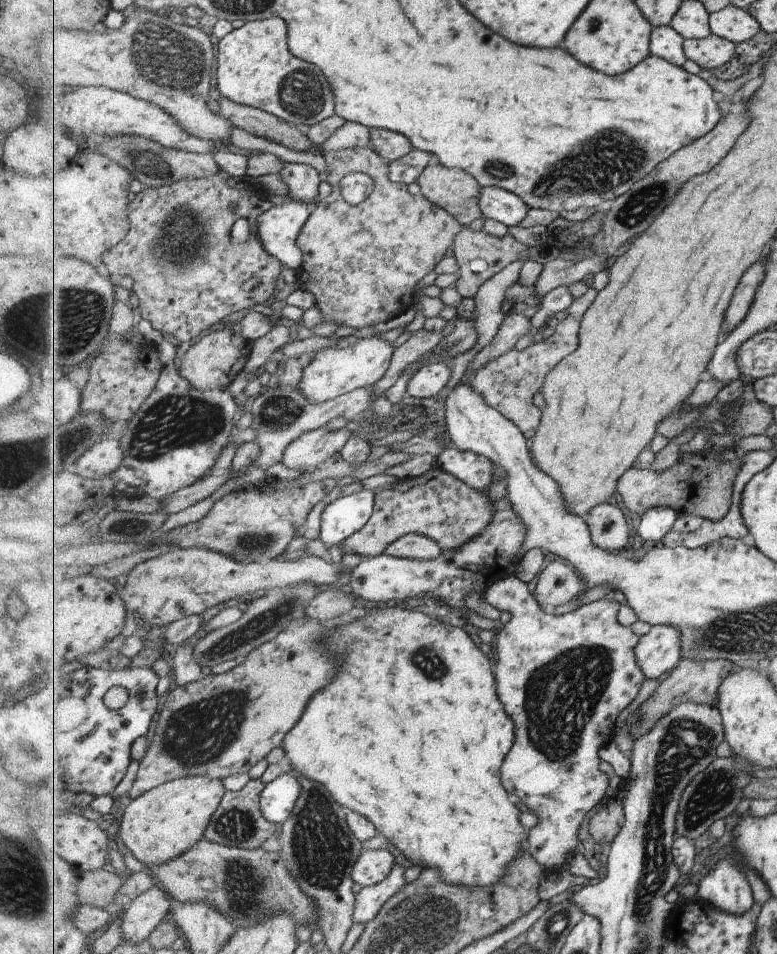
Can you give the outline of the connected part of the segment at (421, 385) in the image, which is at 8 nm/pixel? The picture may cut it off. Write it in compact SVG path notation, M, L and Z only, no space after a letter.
M453 362L426 364L409 380L408 394L417 398L431 398L442 393L451 378Z

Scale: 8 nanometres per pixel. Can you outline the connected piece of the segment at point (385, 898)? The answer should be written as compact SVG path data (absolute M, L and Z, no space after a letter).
M395 865L389 877L378 885L362 887L357 894L357 906L353 912L353 920L357 924L371 922L381 909L401 888L405 888L405 871L401 865Z

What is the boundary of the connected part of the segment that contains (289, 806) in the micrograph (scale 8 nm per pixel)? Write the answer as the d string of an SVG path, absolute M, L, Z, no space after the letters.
M286 769L273 781L268 783L261 794L261 812L267 820L277 824L284 823L295 812L303 786L299 778L293 777Z

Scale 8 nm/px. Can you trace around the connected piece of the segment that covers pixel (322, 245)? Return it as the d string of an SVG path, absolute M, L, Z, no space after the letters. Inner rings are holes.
M371 146L325 151L323 157L327 166L327 176L324 178L332 186L332 193L315 203L309 220L299 234L298 245L303 250L305 260L296 271L295 283L317 296L317 307L325 316L323 322L335 322L361 330L385 322L415 305L417 284L429 272L435 271L435 266L445 258L447 248L454 245L464 225L425 195L413 195L406 184L393 182L389 178L389 163ZM349 172L366 173L374 179L375 184L372 194L355 205L343 199L339 188L339 181Z

